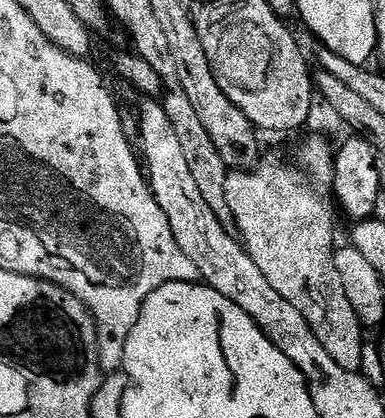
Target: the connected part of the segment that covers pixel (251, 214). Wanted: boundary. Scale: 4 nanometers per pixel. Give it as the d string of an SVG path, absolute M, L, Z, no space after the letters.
M312 136L297 146L296 164L287 164L280 156L265 155L250 172L229 171L226 178L226 206L230 206L230 214L234 216L239 239L248 256L254 258L254 266L262 270L266 282L270 282L270 286L274 286L274 290L278 290L278 294L282 294L282 298L286 298L286 302L295 306L302 318L310 322L314 338L326 346L326 354L330 354L330 358L334 358L342 370L360 372L364 364L366 332L354 306L350 306L350 298L346 298L346 290L342 290L332 244L333 205L330 203L330 189L333 159L333 145L328 145L320 136Z

